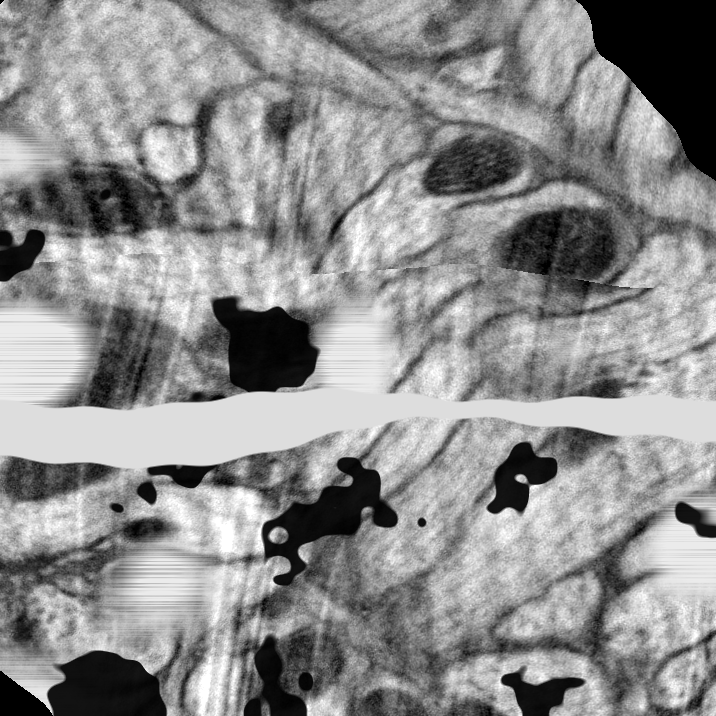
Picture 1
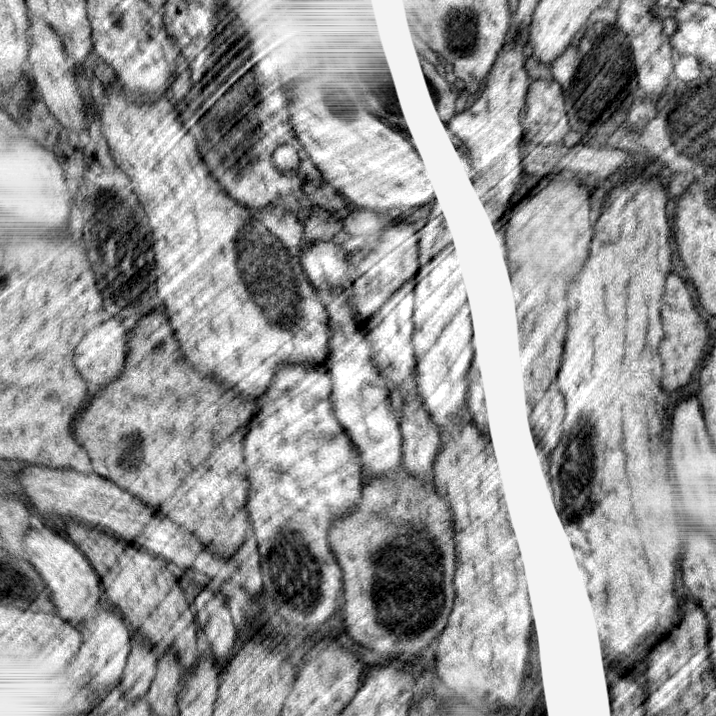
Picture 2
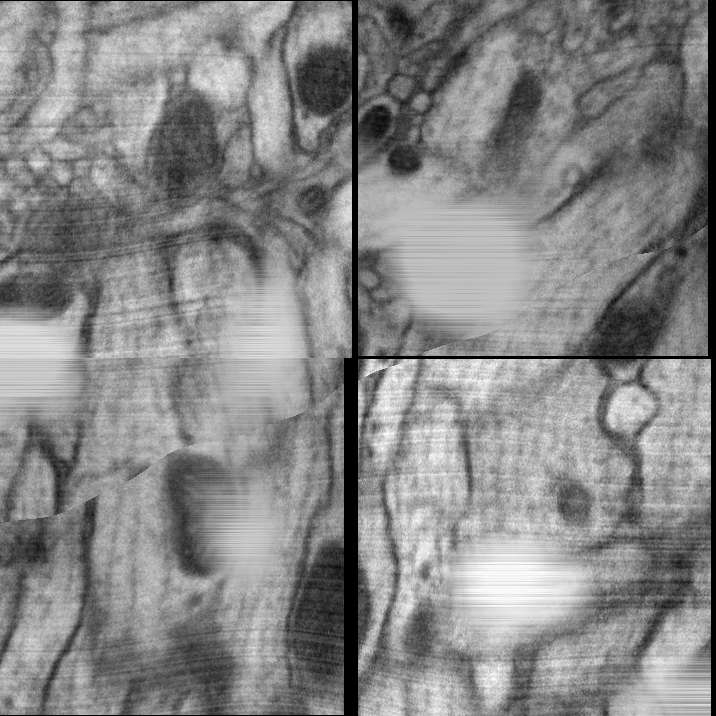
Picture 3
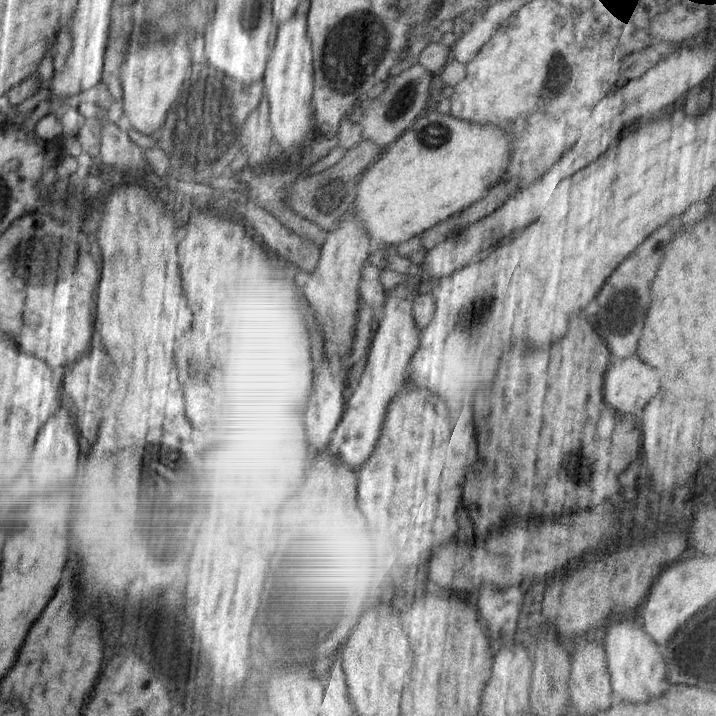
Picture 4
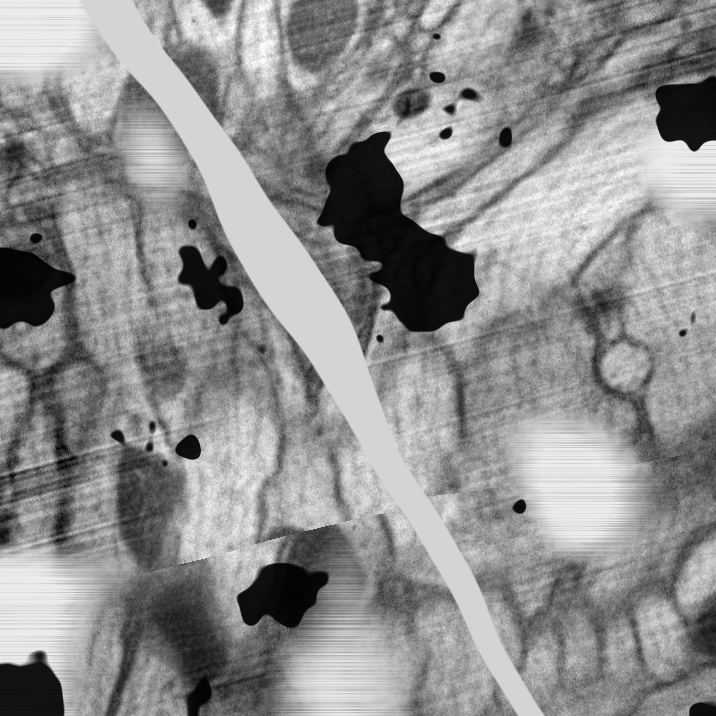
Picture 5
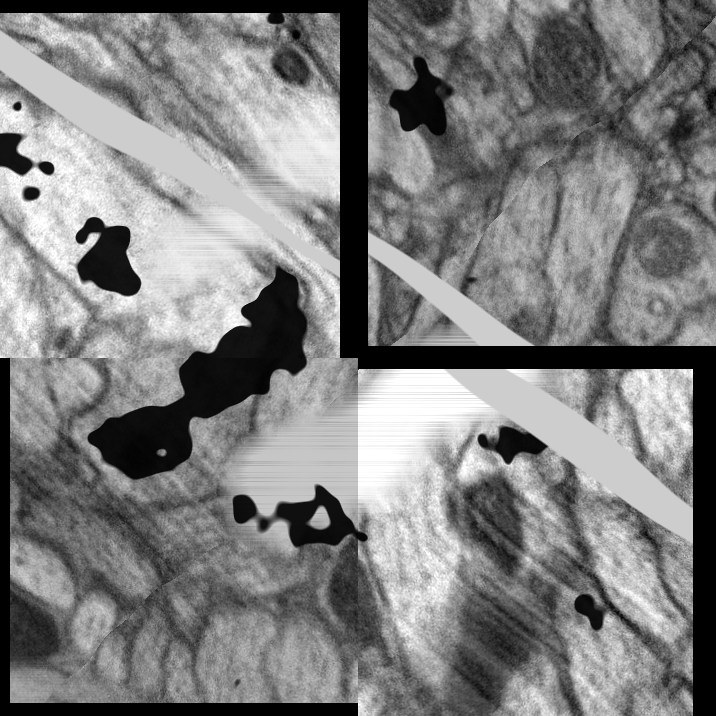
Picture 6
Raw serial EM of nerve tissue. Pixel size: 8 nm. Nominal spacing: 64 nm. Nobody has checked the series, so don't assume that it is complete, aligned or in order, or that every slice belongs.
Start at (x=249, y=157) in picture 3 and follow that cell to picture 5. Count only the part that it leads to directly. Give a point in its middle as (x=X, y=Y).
(x=238, y=101)

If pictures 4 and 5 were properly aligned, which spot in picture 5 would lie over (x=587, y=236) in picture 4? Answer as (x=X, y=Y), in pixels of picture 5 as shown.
(x=559, y=228)

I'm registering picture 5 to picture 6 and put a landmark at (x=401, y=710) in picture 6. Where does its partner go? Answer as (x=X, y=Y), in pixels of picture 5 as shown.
(x=264, y=667)

